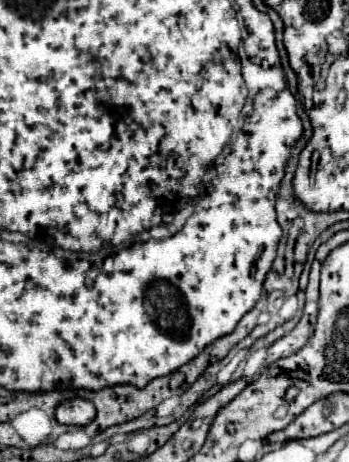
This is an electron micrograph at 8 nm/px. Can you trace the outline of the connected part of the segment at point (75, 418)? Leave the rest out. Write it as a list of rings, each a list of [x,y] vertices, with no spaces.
[[[70,399],[60,403],[56,409],[56,421],[64,425],[84,427],[94,419],[94,415],[96,415],[96,409],[86,399]]]

